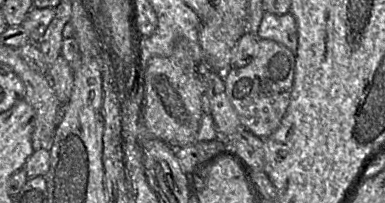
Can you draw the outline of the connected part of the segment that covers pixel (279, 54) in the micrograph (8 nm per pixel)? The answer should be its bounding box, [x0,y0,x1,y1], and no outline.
[224,39,295,138]

